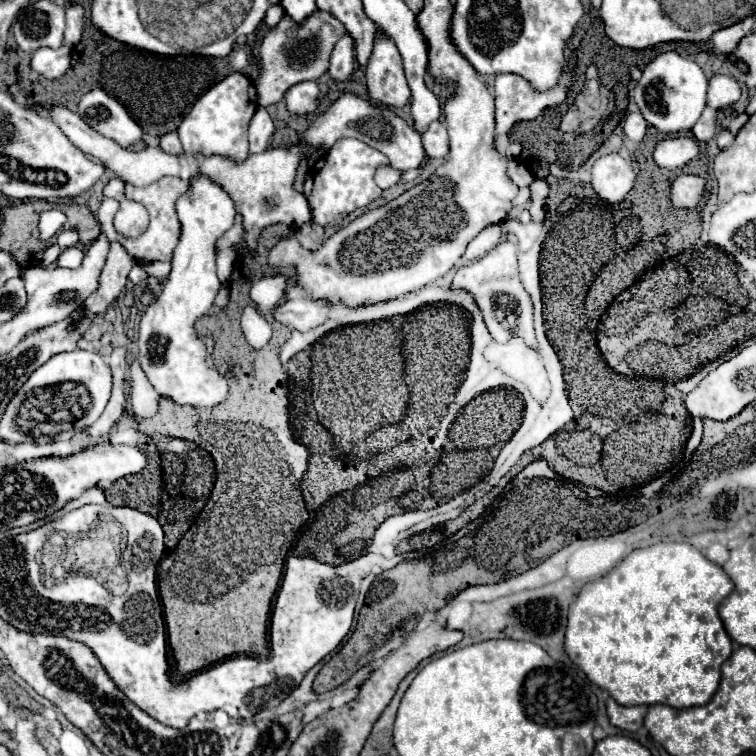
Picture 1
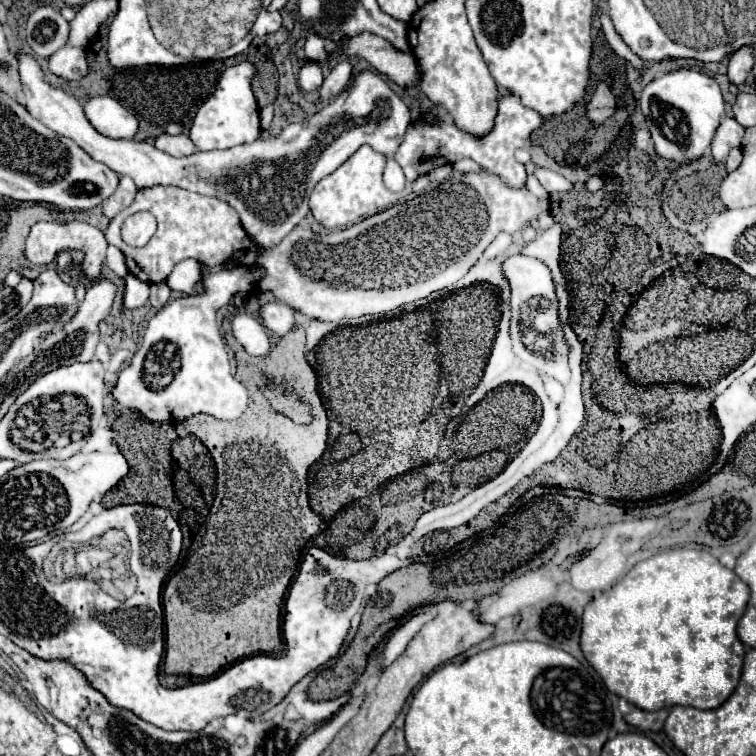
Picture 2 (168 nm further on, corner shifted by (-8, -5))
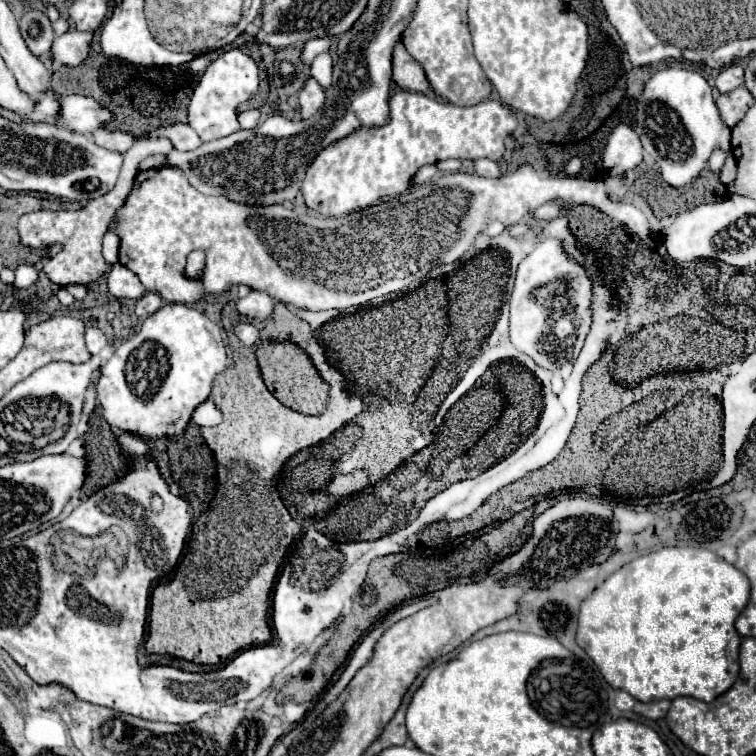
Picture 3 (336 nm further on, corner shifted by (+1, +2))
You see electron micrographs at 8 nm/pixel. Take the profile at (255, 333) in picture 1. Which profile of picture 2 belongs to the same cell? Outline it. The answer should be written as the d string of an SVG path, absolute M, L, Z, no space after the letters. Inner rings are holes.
M266 303L262 305L260 309L260 315L262 315L262 323L272 331L276 333L278 337L286 335L298 321L296 321L296 311L282 305L282 303Z

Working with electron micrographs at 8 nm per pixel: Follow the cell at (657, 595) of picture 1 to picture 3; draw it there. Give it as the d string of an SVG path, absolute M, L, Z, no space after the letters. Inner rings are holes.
M673 546L673 548L661 548L655 552L649 552L645 556L635 558L633 562L625 564L619 568L615 574L611 574L599 588L593 590L589 598L583 600L581 604L581 614L579 614L579 628L577 628L577 644L591 656L595 666L601 670L603 678L613 686L629 692L641 702L651 702L651 700L673 700L677 696L691 696L703 702L713 702L717 696L727 692L733 682L739 676L739 646L741 646L741 636L735 630L735 620L743 612L743 608L749 602L749 578L737 570L733 564L725 562L721 556L707 548L691 548L691 546Z

